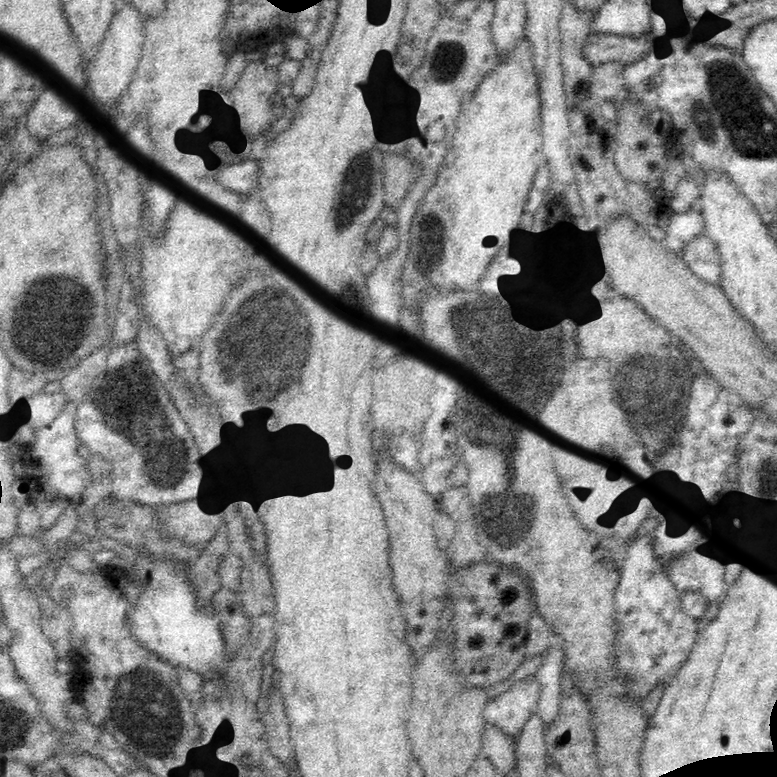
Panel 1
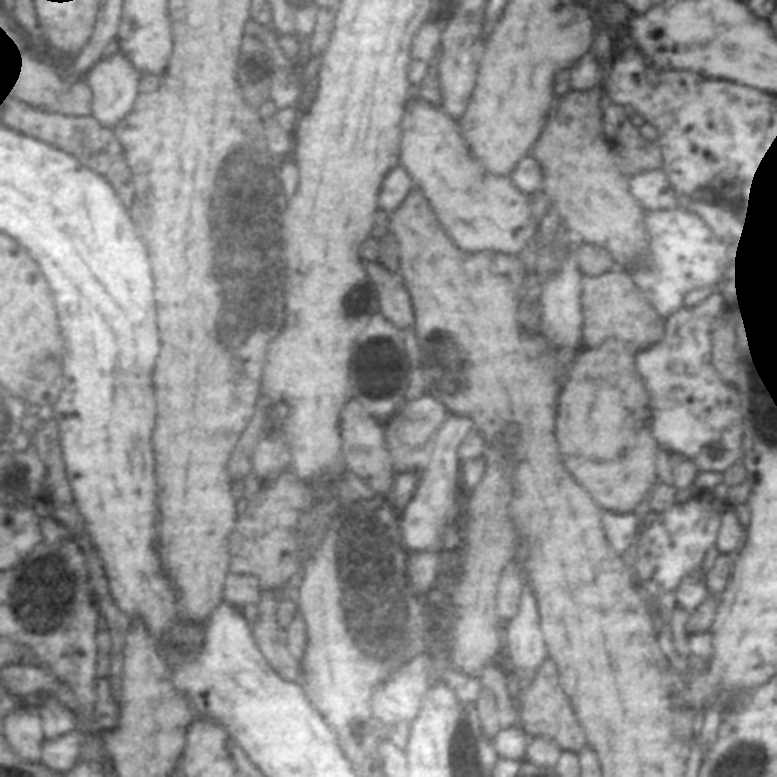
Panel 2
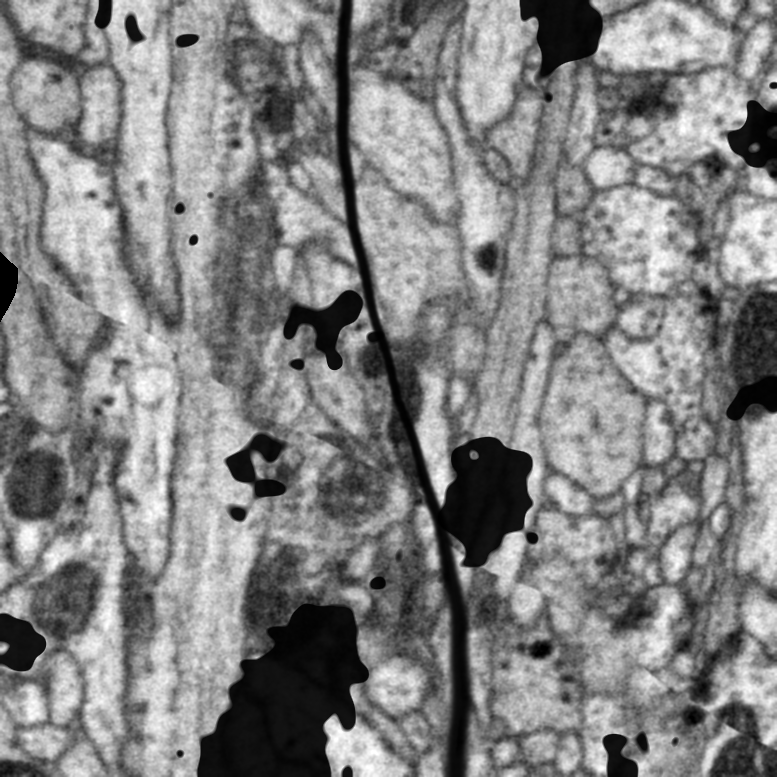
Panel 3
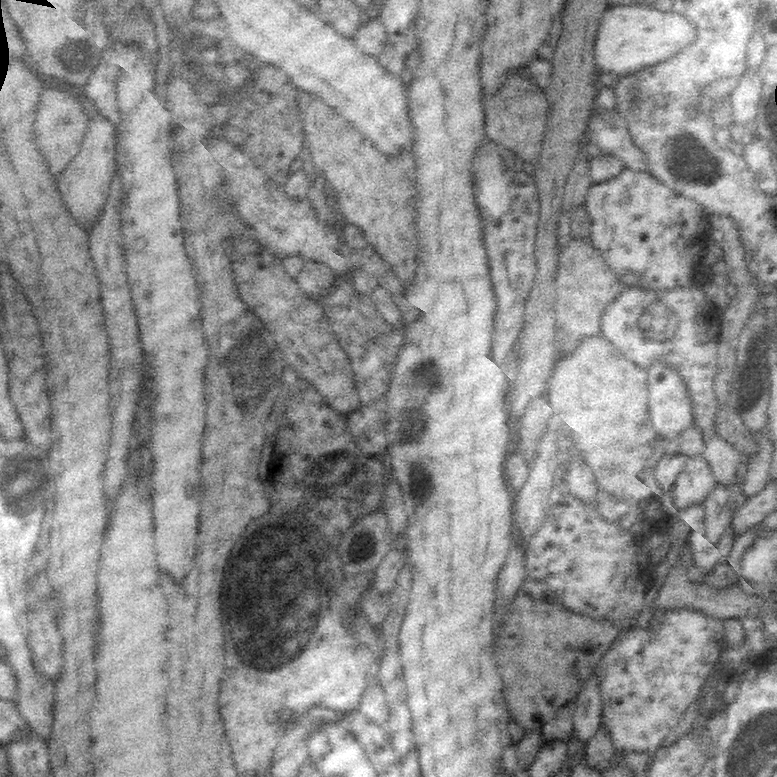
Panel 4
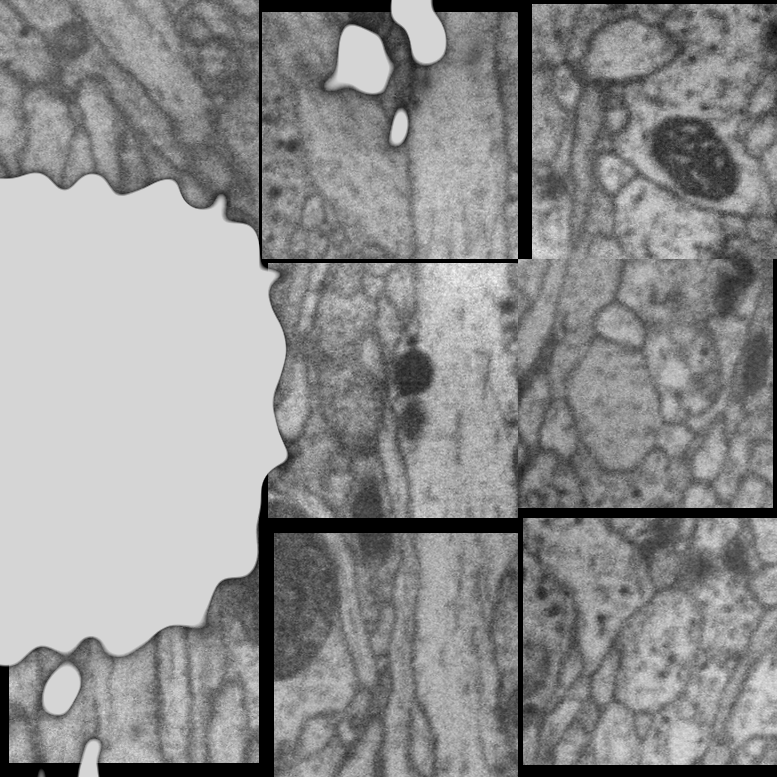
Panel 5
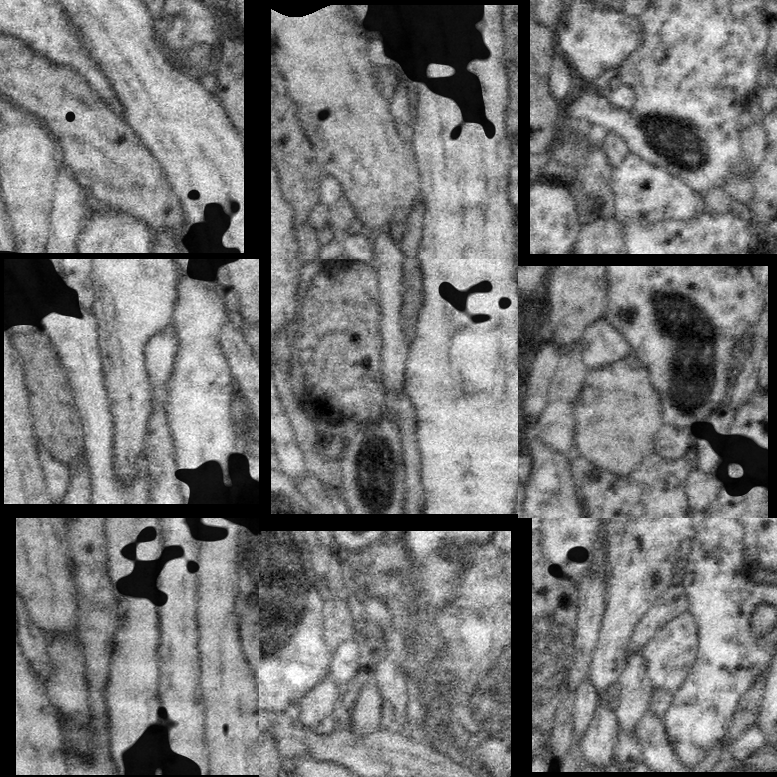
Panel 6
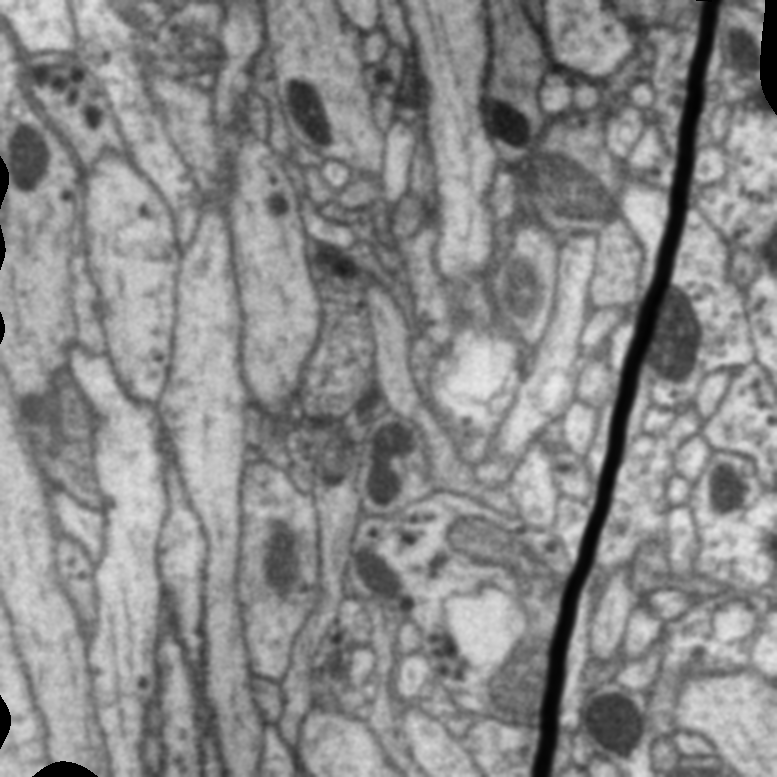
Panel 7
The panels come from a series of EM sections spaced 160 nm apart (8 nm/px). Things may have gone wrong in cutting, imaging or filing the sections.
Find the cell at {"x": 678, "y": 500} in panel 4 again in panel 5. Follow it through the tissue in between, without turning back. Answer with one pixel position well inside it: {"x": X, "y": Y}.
{"x": 708, "y": 463}

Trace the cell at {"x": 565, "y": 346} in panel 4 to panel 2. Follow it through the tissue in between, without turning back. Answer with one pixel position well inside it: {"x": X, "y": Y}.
{"x": 616, "y": 306}

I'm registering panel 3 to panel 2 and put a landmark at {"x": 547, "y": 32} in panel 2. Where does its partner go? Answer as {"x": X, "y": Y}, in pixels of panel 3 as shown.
{"x": 524, "y": 25}

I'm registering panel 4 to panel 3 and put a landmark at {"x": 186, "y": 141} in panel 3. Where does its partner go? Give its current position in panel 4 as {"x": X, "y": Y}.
{"x": 197, "y": 159}

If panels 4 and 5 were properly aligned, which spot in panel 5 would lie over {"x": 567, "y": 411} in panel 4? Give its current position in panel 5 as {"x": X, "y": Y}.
{"x": 572, "y": 408}

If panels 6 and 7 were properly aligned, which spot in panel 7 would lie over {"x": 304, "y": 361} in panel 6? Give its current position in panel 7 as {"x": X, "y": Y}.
{"x": 302, "y": 368}

